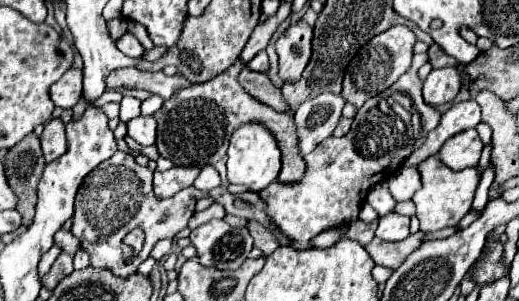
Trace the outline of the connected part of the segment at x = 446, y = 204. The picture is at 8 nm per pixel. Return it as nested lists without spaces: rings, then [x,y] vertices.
[[[437,156],[427,158],[419,168],[421,168],[423,186],[421,186],[421,190],[417,190],[413,194],[413,202],[417,206],[417,218],[421,222],[421,230],[433,232],[433,230],[441,230],[445,226],[459,224],[459,220],[471,210],[473,196],[479,186],[479,180],[481,180],[479,170],[473,166],[473,168],[455,172],[455,170],[447,168]]]

